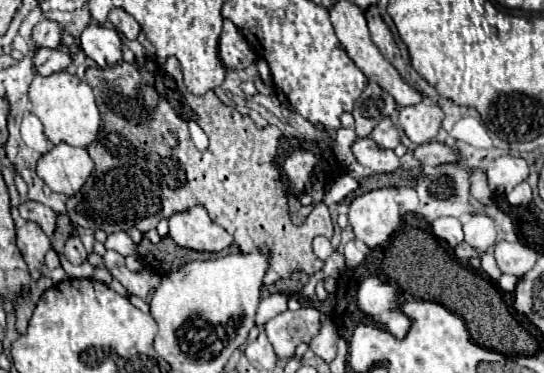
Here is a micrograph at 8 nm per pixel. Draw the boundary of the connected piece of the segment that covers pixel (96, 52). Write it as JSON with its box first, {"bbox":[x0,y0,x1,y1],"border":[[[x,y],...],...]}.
{"bbox":[81,24,121,68],"border":[[[89,24],[81,32],[81,48],[101,68],[109,68],[121,62],[121,38],[111,28]]]}

